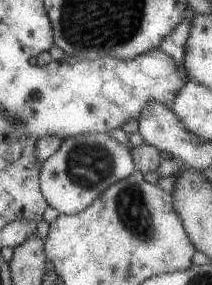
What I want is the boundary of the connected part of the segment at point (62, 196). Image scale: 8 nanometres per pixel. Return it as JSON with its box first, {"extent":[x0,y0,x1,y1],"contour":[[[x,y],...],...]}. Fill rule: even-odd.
{"extent":[39,133,135,215],"contour":[[[80,133],[63,138],[61,145],[41,162],[39,191],[49,206],[58,214],[73,215],[84,210],[105,188],[132,174],[135,168],[127,145],[114,140],[106,133]]]}

